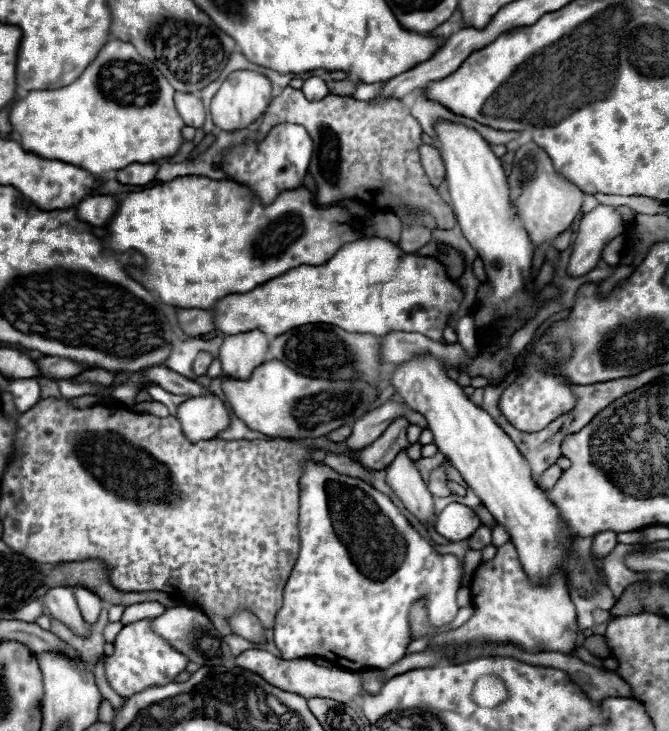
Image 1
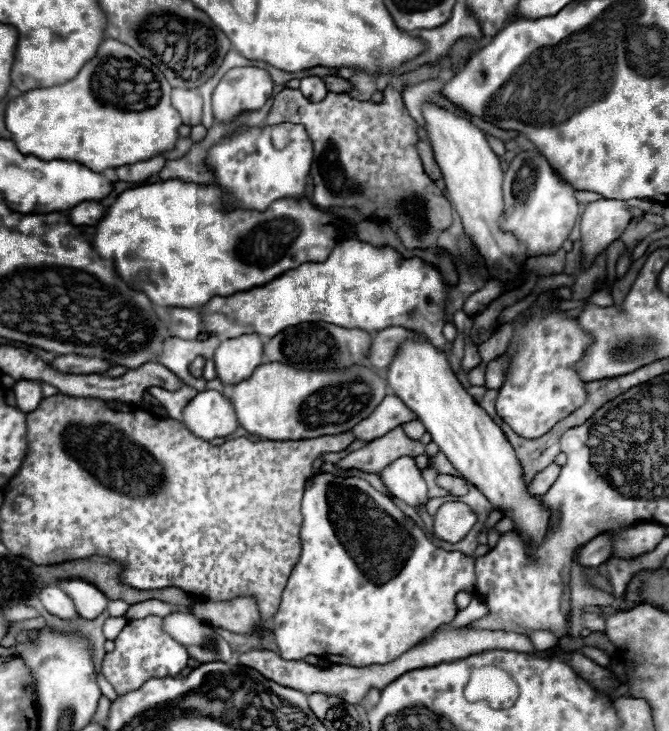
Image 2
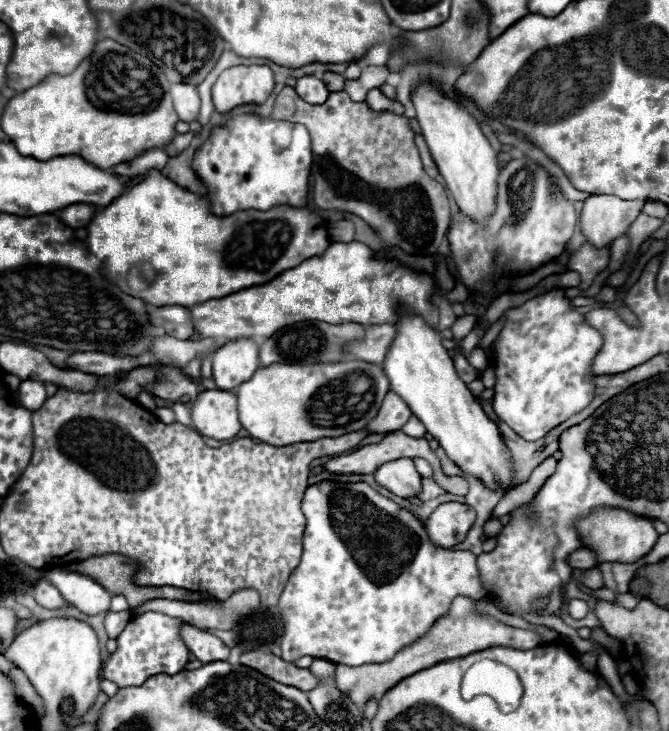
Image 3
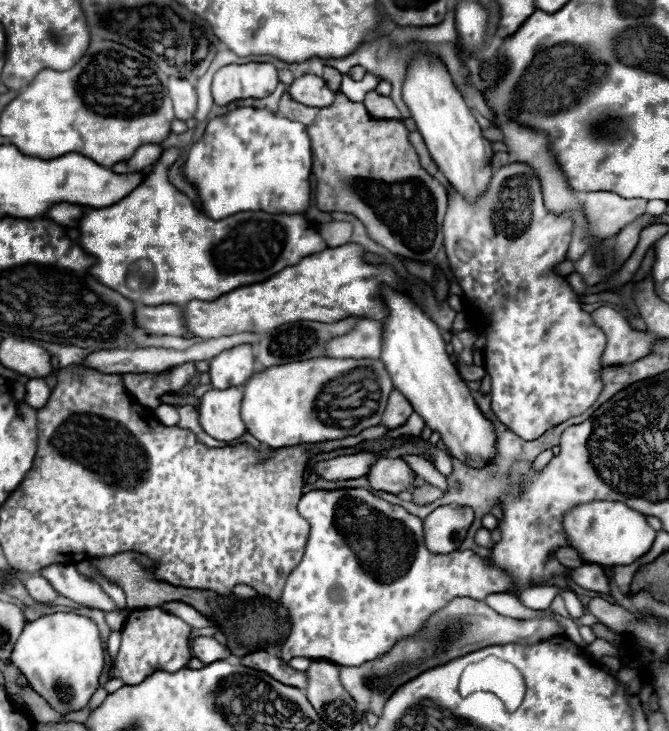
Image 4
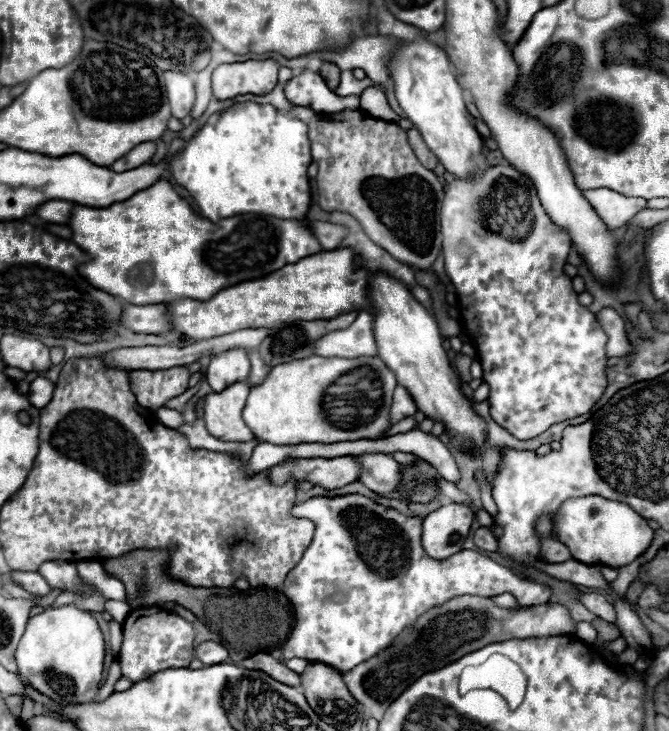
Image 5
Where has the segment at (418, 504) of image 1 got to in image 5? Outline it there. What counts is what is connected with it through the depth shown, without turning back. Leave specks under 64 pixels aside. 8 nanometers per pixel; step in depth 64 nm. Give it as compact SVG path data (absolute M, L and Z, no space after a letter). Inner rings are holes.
M362 454L360 462L362 462L360 480L372 492L388 494L398 488L402 468L392 456L388 456L388 454Z

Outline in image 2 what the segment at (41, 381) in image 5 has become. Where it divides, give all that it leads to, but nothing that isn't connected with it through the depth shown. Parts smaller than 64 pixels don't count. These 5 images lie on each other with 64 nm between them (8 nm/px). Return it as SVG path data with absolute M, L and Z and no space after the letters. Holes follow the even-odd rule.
M18 380L12 388L16 396L16 408L22 412L32 412L40 404L42 396L42 386L38 380Z

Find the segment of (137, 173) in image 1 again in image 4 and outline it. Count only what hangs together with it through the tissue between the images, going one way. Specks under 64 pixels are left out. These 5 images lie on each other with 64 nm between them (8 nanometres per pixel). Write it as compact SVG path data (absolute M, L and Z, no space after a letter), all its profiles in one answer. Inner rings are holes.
M146 144L146 146L140 146L134 156L126 162L118 162L112 166L112 172L116 174L134 174L134 172L140 172L152 164L156 164L162 156L162 148L158 144Z

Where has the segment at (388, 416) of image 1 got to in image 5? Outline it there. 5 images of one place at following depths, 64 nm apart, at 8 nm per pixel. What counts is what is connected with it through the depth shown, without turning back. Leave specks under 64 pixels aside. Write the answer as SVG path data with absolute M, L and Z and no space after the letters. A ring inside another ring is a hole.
M396 386L396 390L394 390L394 402L390 406L390 422L396 424L396 422L404 420L406 416L412 416L416 410L418 408L416 408L412 396L406 392L406 388Z

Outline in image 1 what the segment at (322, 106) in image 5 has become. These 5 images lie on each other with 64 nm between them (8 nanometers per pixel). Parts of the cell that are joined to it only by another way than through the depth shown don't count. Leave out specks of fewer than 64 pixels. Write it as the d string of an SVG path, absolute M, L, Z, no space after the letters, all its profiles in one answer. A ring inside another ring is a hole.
M312 76L308 80L304 80L304 86L302 86L302 92L308 100L322 100L326 94L330 94L326 82L318 76Z

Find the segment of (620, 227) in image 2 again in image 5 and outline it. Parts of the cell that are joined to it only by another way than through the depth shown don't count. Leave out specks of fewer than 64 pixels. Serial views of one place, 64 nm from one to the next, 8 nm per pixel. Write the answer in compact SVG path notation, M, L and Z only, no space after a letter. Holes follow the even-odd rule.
M608 188L598 190L586 190L584 198L594 206L594 212L604 222L608 230L624 226L628 220L632 220L640 210L646 208L644 198L628 198Z

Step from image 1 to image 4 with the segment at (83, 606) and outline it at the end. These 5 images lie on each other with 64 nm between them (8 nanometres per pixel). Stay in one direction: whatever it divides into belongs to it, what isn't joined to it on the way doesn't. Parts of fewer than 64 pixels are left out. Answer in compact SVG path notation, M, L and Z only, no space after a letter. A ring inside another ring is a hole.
M50 564L42 568L40 574L58 590L58 594L70 598L76 604L104 612L118 610L110 596L100 588L100 584L82 576L72 564Z

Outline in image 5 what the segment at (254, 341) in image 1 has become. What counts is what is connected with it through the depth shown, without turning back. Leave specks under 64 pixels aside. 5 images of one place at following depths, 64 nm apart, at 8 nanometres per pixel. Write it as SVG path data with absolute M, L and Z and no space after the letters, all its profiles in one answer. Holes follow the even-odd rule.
M232 348L222 354L216 354L206 368L206 380L214 392L222 392L226 386L236 382L246 382L248 376L250 358L246 348Z

